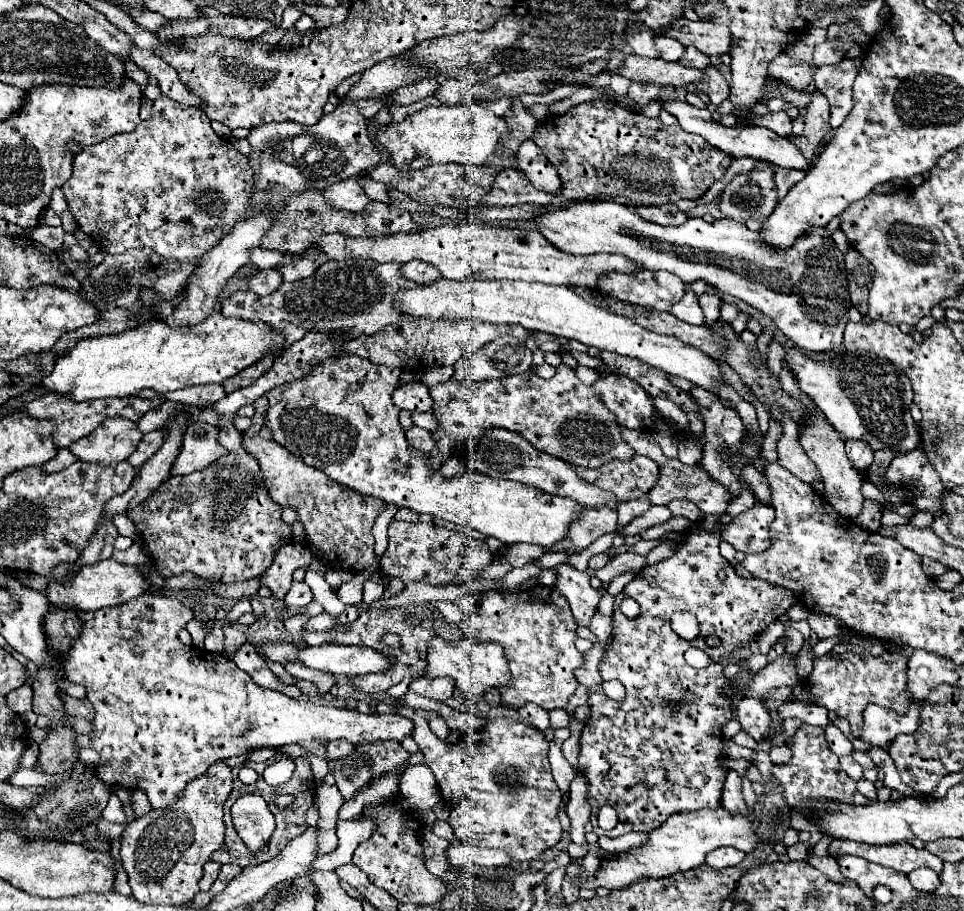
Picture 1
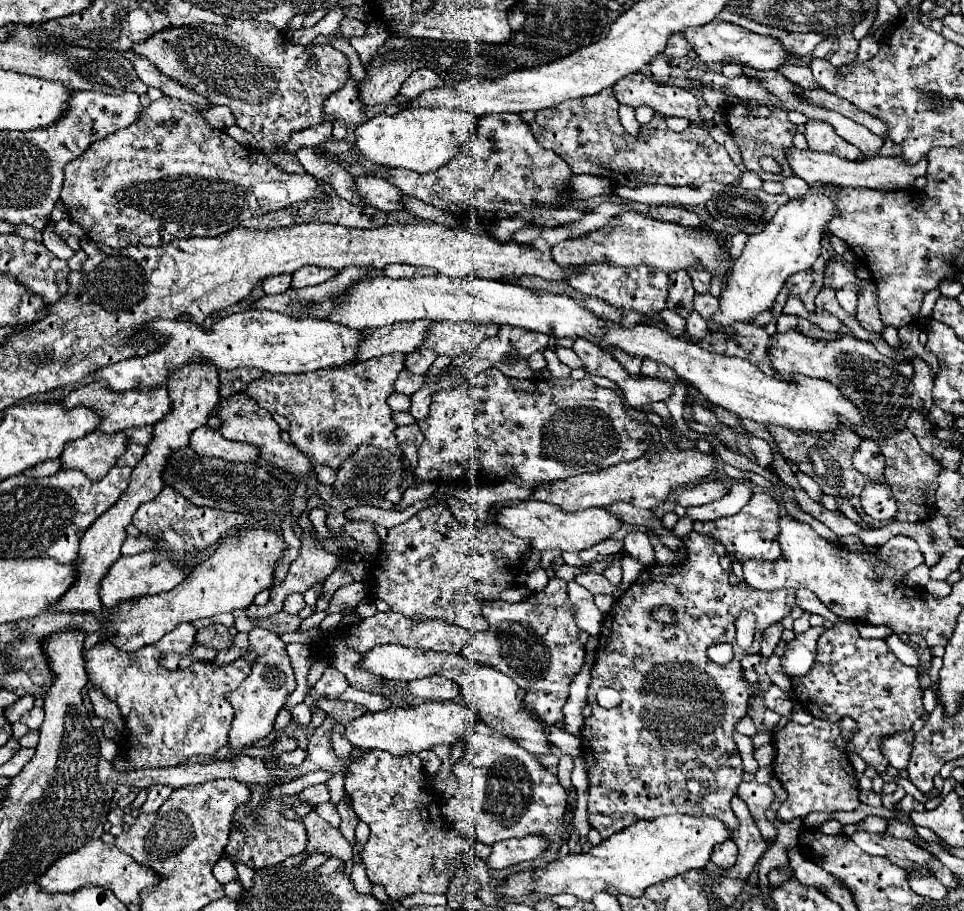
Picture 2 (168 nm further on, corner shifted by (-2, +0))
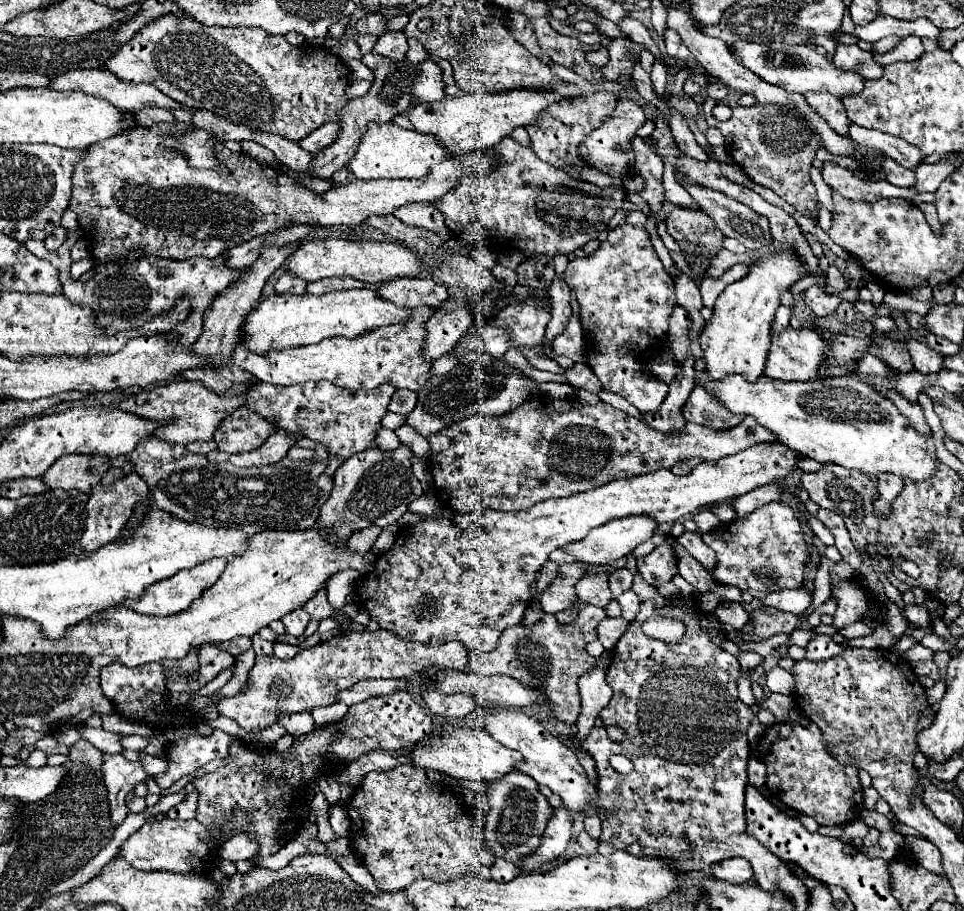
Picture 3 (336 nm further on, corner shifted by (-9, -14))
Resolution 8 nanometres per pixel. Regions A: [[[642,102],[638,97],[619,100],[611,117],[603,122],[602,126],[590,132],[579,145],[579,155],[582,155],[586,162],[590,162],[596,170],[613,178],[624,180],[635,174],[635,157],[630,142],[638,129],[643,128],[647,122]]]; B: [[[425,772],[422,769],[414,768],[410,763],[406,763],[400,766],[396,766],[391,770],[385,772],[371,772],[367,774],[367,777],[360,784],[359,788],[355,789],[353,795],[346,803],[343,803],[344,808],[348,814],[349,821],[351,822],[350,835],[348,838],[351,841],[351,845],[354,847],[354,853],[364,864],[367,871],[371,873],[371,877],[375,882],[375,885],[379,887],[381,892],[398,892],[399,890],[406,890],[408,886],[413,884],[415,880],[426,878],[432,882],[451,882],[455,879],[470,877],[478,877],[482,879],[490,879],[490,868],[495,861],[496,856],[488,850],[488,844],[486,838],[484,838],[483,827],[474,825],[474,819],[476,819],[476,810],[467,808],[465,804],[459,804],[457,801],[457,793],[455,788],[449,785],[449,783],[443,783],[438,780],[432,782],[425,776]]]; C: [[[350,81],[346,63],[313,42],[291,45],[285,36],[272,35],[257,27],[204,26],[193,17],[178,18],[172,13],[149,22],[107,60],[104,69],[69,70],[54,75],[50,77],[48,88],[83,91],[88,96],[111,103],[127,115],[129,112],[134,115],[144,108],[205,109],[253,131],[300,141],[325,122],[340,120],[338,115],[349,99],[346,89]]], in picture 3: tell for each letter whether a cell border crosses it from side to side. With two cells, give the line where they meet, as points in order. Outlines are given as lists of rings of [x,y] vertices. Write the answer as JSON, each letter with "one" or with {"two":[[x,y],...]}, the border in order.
{"A":"one","B":"one","C":{"two":[[104,69],[109,69],[126,81],[150,83],[182,106]]}}

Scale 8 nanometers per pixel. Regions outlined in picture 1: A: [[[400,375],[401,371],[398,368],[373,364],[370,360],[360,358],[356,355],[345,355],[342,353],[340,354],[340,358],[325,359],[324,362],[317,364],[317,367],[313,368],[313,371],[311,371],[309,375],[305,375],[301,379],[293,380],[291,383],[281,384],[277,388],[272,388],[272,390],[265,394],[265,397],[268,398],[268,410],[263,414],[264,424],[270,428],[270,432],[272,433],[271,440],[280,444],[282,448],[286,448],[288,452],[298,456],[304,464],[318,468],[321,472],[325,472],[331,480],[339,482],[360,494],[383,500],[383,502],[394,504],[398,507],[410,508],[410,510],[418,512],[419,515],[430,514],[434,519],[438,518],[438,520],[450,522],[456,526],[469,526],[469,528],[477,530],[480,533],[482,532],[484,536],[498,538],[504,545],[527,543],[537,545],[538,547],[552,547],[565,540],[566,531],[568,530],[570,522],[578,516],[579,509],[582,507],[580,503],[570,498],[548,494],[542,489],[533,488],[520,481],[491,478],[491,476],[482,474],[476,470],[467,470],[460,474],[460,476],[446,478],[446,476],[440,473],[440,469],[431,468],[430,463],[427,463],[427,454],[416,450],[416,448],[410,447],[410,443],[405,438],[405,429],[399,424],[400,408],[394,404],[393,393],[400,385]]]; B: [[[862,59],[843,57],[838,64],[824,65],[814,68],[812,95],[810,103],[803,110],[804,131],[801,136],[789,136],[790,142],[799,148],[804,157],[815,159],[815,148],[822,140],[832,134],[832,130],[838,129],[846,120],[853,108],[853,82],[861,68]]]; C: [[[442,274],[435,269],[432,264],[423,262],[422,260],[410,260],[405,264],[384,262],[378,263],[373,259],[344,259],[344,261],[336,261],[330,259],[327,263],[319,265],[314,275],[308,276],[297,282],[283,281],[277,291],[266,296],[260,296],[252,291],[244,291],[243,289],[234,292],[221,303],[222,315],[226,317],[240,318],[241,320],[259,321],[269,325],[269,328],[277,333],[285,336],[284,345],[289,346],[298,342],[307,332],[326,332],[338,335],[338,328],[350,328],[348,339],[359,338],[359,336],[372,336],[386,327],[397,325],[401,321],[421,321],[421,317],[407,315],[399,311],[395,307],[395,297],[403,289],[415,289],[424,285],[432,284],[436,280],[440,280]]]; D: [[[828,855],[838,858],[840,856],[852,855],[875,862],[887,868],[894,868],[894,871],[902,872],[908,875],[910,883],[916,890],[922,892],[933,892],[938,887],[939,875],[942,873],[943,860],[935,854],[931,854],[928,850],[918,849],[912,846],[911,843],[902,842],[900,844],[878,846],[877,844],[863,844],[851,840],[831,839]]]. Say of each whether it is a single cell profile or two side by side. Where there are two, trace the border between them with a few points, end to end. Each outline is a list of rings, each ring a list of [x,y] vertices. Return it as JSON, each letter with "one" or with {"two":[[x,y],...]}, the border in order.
{"A":"one","B":{"two":[[813,88],[818,89],[829,103],[830,114],[828,123],[832,129]]},"C":{"two":[[401,265],[400,272],[406,278],[425,284]]},"D":{"two":[[906,874],[917,867],[927,866],[938,875]]}}

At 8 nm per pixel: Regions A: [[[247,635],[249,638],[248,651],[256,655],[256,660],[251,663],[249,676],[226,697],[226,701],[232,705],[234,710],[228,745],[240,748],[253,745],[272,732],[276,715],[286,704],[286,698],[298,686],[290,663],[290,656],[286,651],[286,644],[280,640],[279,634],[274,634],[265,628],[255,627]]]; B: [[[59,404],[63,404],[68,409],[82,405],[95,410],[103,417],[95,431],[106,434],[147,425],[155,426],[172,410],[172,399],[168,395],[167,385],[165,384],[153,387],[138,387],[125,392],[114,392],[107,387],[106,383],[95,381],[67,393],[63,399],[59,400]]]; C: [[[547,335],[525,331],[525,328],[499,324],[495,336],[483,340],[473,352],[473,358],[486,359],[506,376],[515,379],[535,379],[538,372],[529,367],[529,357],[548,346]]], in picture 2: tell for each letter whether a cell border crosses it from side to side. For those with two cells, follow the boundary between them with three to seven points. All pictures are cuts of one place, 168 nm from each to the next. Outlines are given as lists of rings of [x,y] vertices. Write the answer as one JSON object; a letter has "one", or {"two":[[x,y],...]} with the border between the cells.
{"A":"one","B":"one","C":"one"}

